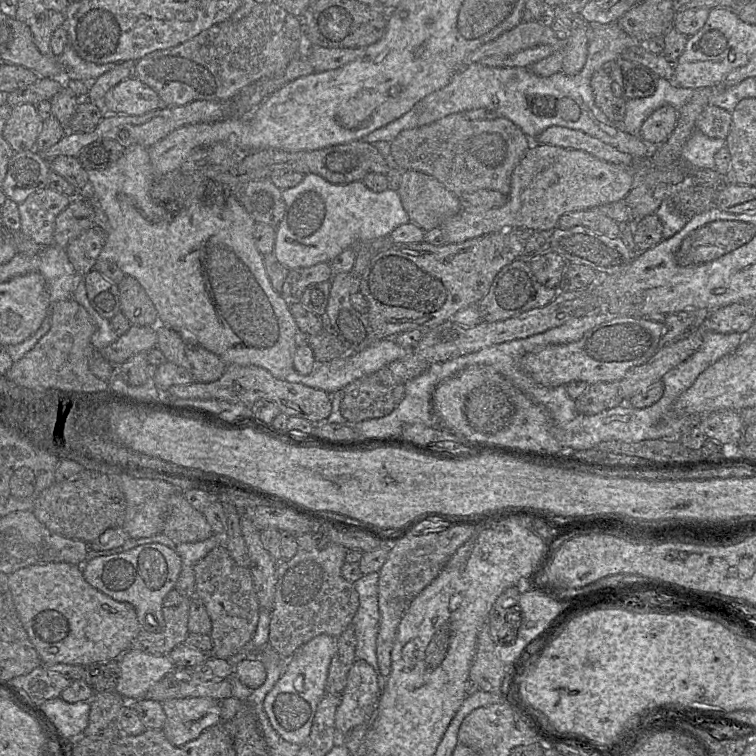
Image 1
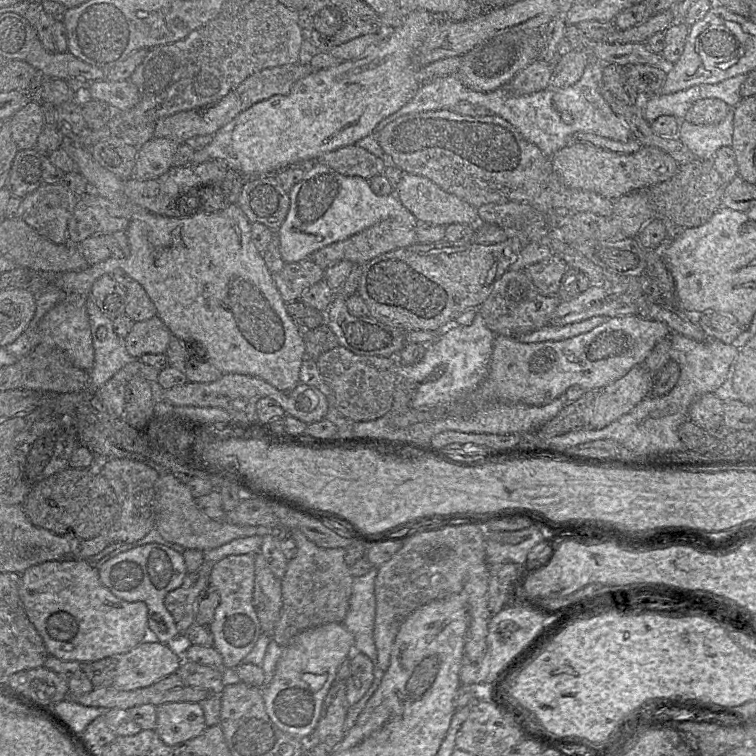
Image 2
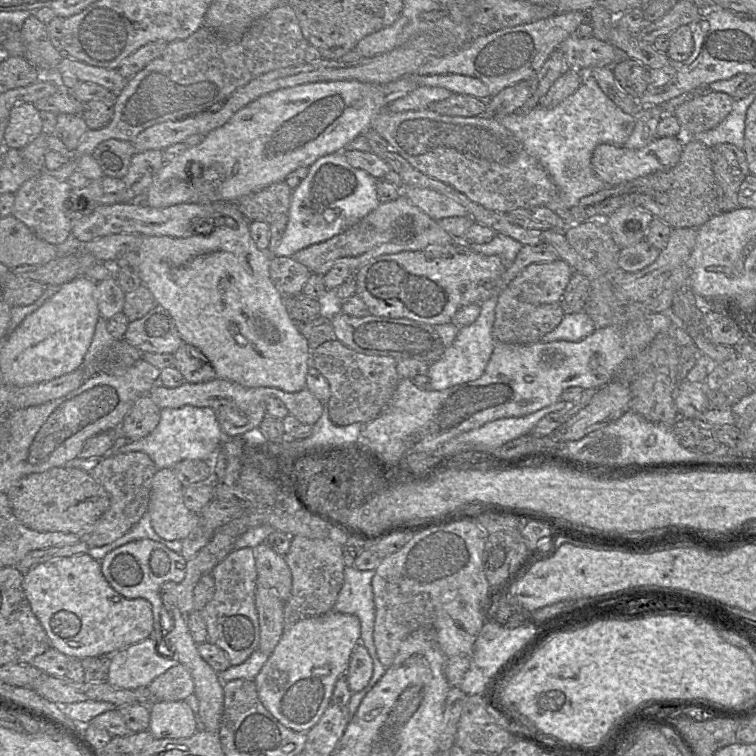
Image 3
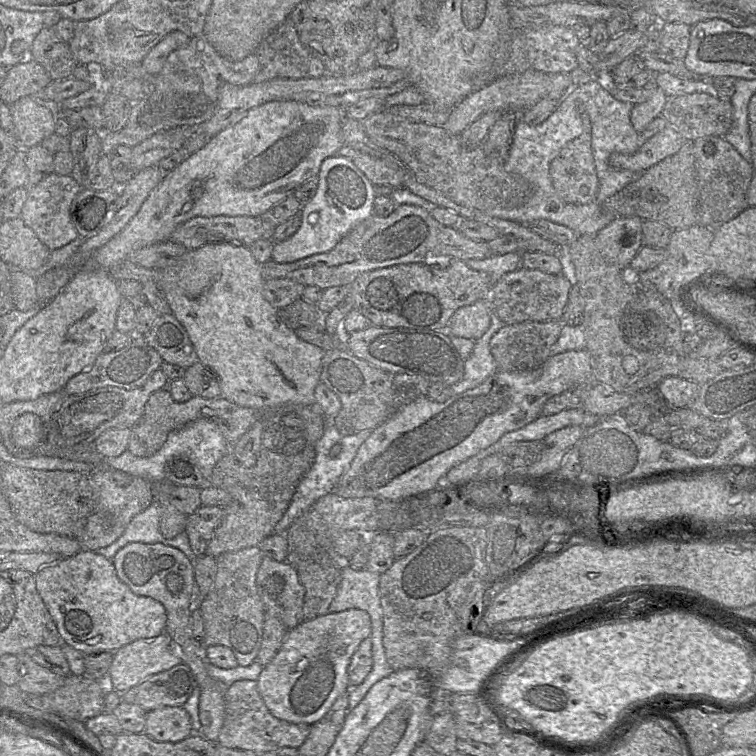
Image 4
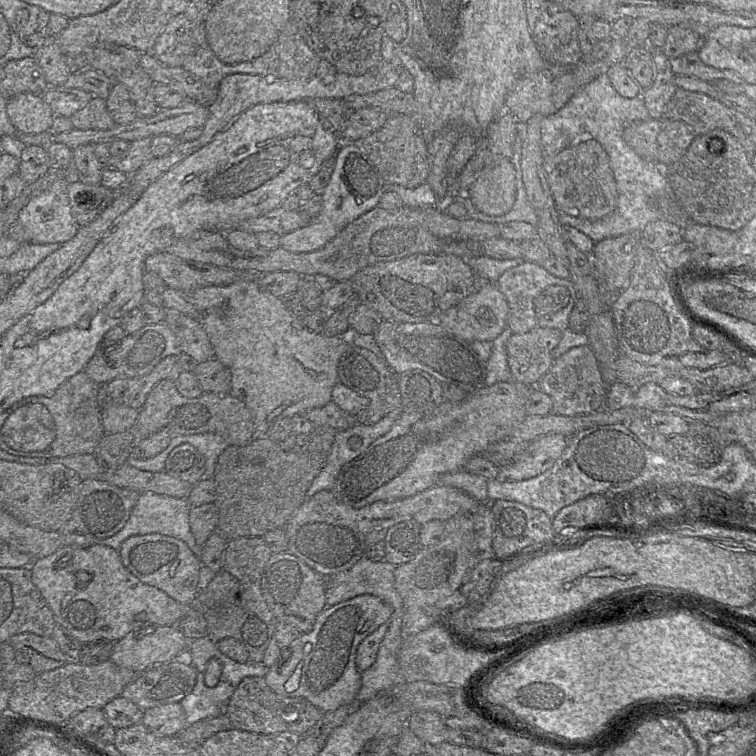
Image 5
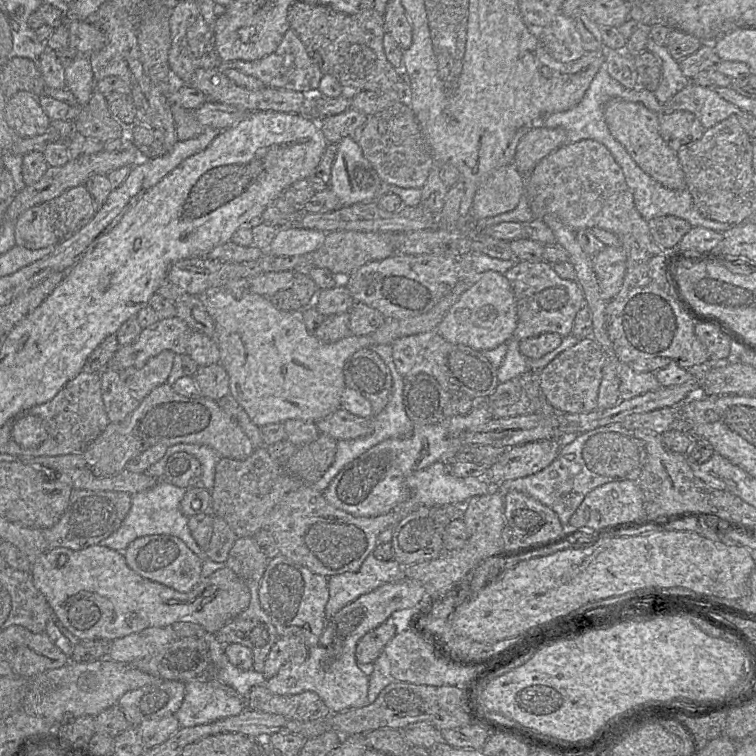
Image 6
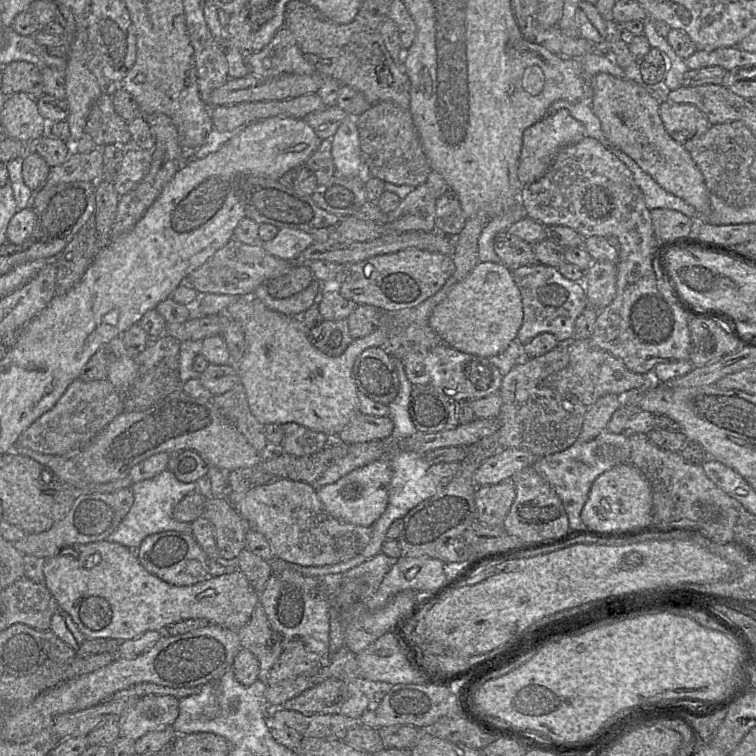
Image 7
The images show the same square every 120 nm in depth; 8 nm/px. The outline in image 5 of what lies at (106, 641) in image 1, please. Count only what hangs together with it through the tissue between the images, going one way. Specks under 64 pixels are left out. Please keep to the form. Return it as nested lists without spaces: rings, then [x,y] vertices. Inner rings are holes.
[[[102,544],[86,548],[62,546],[49,556],[35,559],[30,570],[32,582],[52,611],[56,625],[60,625],[82,645],[97,640],[117,642],[137,628],[174,626],[191,611],[205,612],[213,607],[234,603],[240,593],[239,581],[222,569],[215,574],[204,590],[198,592],[190,605],[181,604],[162,590],[140,581],[124,566],[118,550]]]

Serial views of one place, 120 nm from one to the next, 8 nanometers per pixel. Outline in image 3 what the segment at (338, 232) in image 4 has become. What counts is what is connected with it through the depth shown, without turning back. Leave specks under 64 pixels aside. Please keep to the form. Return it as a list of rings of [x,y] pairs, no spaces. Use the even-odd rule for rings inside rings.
[[[341,152],[319,158],[308,168],[304,180],[291,193],[288,223],[272,257],[292,257],[300,250],[329,242],[357,224],[380,204],[375,191],[376,181],[366,172],[353,168]]]

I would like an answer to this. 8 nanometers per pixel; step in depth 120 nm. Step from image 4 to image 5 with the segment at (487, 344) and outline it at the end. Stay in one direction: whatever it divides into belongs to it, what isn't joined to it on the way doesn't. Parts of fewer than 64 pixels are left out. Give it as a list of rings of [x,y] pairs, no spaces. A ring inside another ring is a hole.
[[[506,329],[492,341],[492,352],[486,363],[486,387],[512,380],[507,361],[506,343],[512,332]]]

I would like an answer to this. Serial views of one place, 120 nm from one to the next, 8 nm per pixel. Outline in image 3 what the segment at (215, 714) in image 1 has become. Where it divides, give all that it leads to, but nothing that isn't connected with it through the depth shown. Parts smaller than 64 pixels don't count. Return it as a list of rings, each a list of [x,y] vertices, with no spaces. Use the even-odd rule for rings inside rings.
[[[186,701],[153,702],[149,710],[148,731],[157,739],[185,739],[197,732],[193,710]]]

